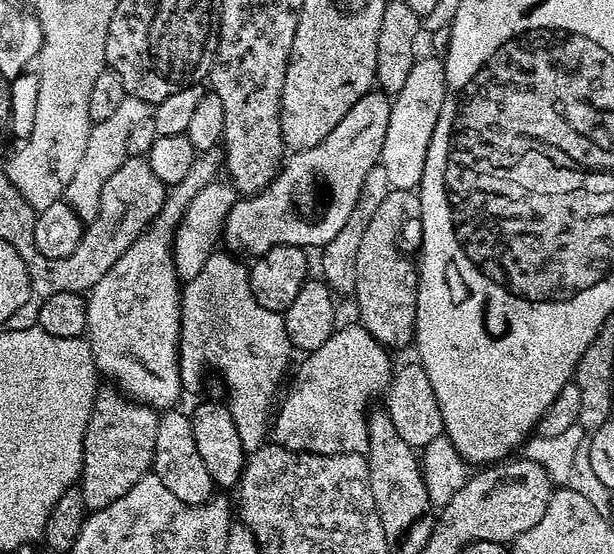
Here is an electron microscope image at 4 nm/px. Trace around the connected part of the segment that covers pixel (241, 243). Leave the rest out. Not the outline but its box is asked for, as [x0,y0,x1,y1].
[222,90,390,258]

